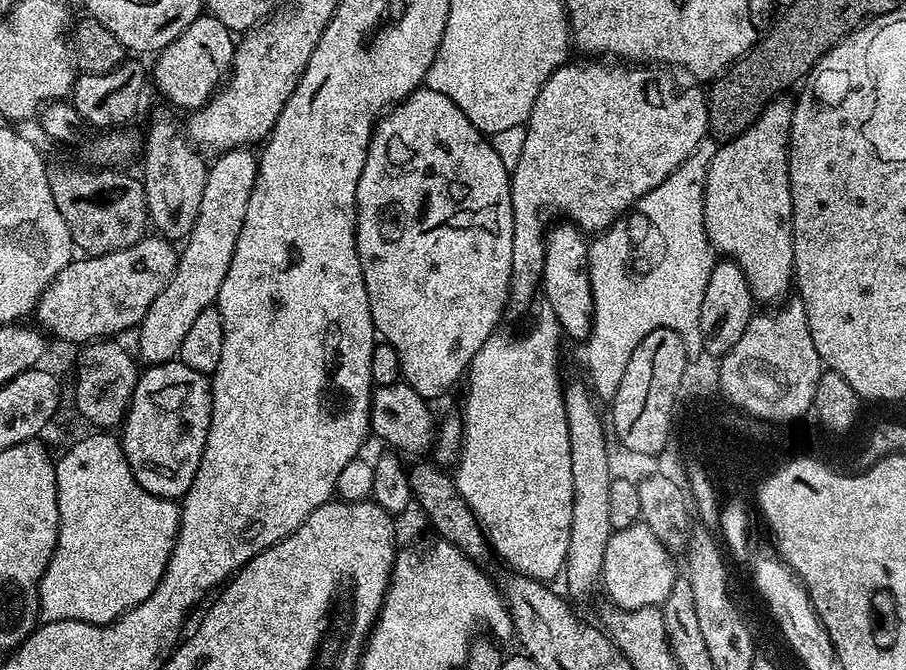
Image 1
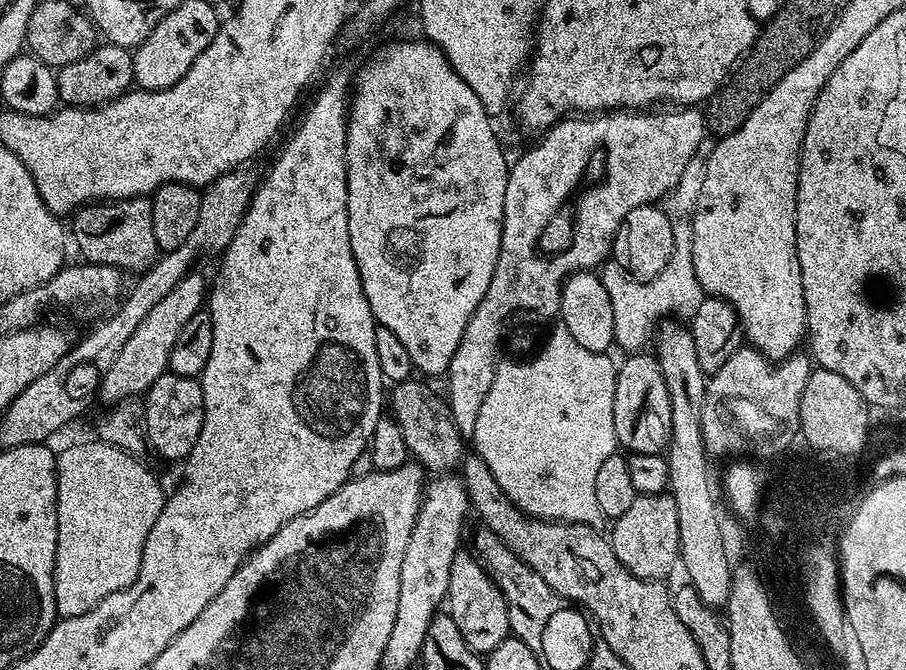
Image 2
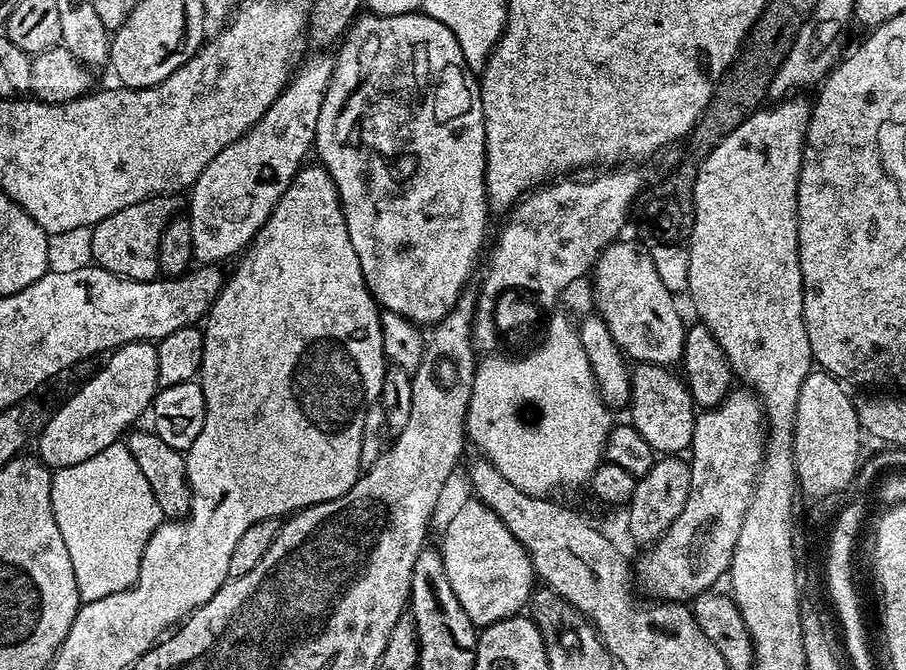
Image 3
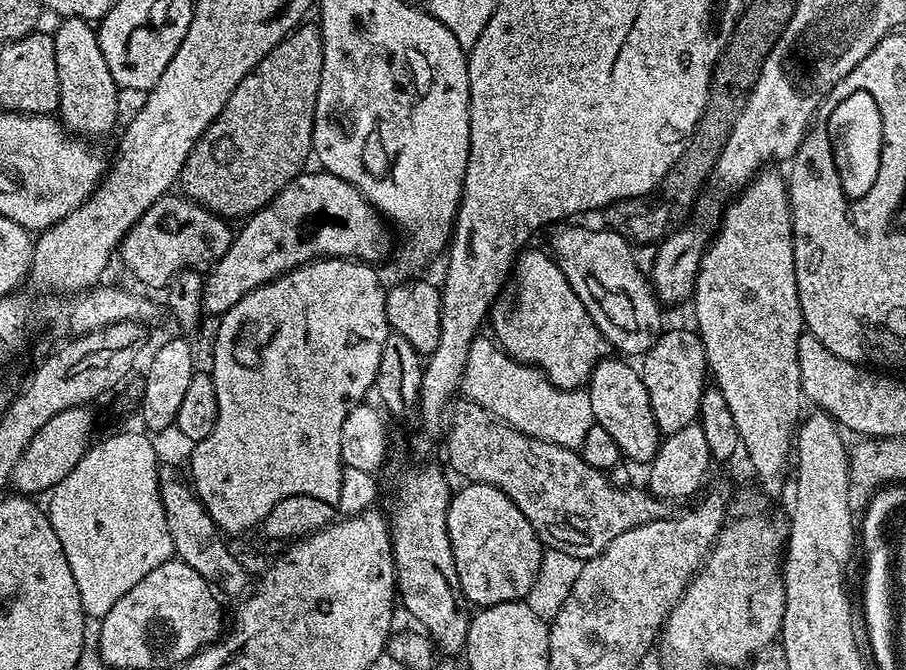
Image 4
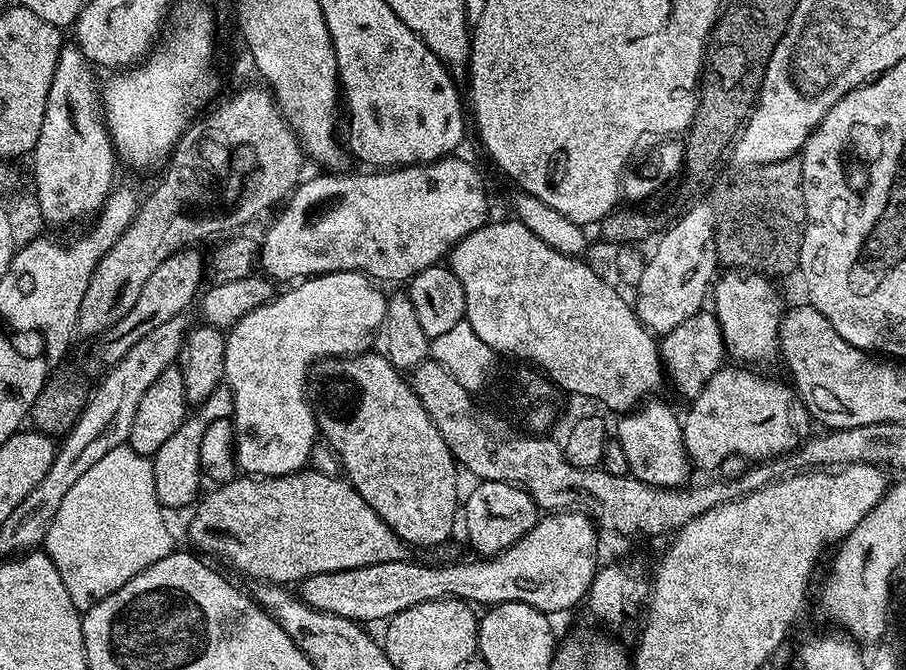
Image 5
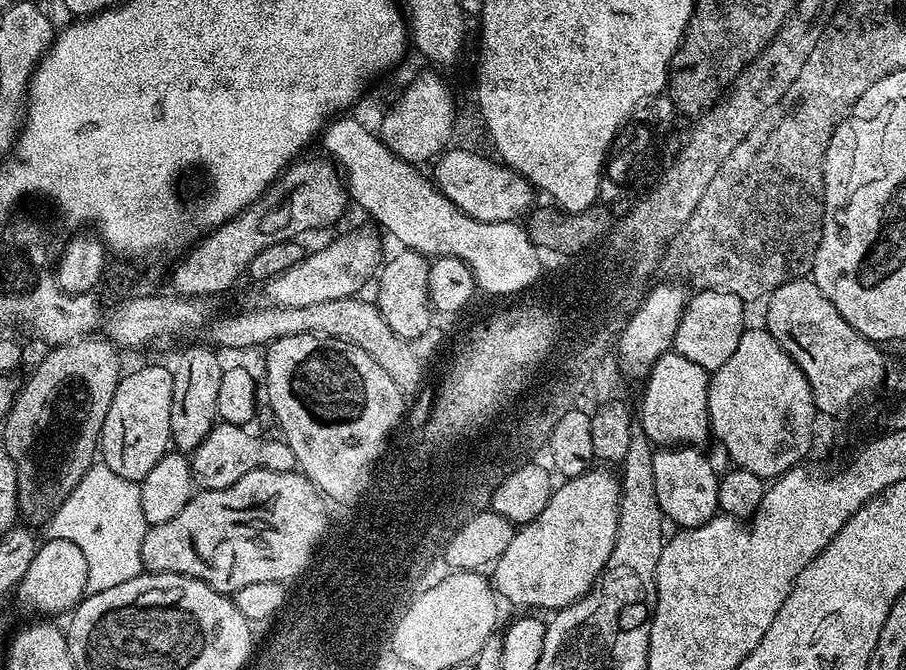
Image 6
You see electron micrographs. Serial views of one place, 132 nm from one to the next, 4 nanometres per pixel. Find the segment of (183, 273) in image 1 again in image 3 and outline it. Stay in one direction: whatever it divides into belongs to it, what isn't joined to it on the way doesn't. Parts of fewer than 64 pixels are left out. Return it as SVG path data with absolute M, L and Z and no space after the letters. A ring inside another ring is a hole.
M147 340L130 342L115 349L105 360L108 361L104 368L98 369L49 418L40 436L38 451L38 459L49 470L78 466L78 462L86 462L86 458L94 458L94 454L106 450L106 446L117 443L135 425L132 423L151 409L152 399L161 387L156 344Z

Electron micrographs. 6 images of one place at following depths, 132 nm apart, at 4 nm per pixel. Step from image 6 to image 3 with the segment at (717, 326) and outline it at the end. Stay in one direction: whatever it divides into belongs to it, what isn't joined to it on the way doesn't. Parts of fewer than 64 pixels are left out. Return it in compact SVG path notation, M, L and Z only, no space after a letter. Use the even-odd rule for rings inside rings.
M637 363L631 369L632 390L630 422L650 442L657 454L684 454L691 449L697 409L688 393L688 386L671 367Z

